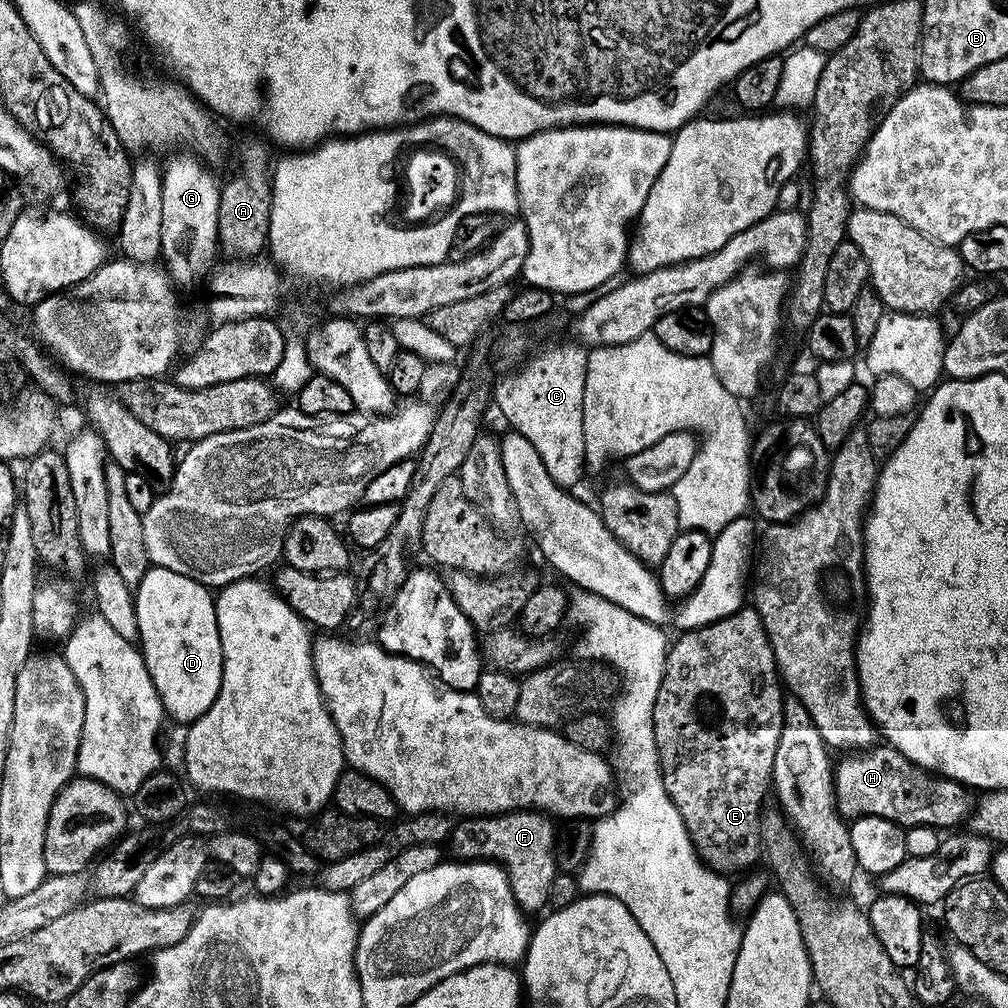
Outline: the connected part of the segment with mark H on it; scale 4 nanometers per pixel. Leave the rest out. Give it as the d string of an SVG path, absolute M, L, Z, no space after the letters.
M880 747L856 750L851 753L853 756L844 756L837 764L835 761L835 798L842 805L845 821L851 822L859 816L877 816L899 824L905 830L918 826L937 830L955 829L956 822L969 811L969 789L949 776L920 768L907 760L897 748Z

